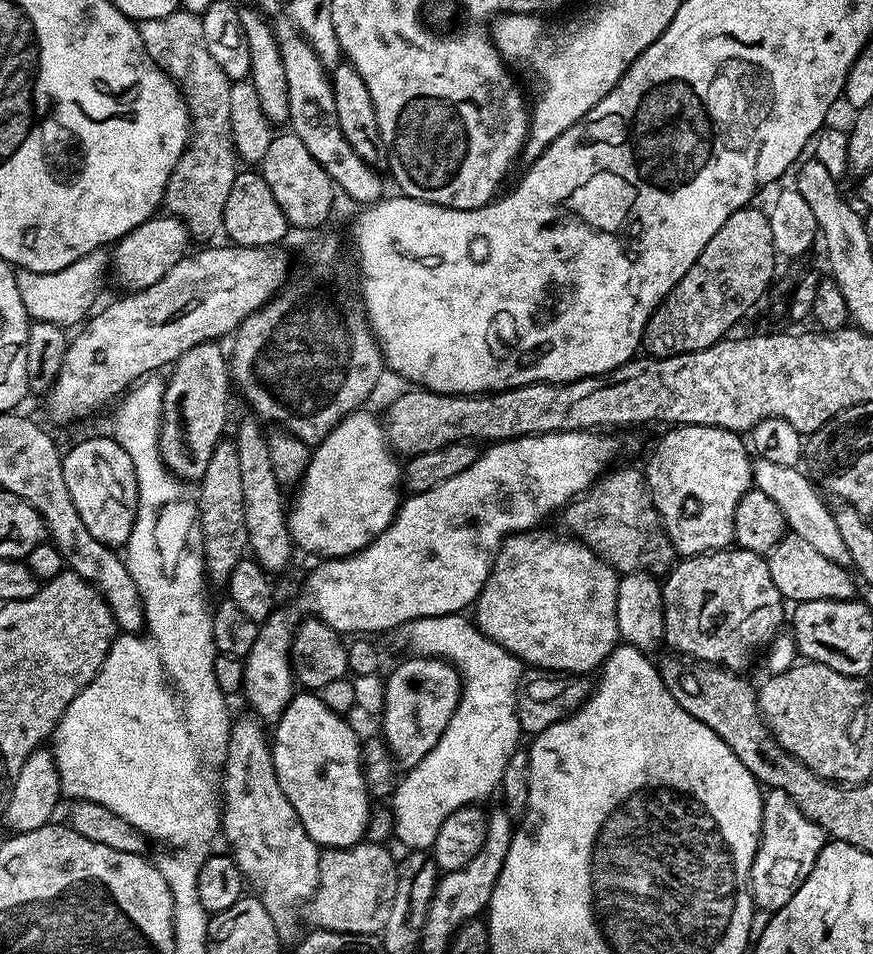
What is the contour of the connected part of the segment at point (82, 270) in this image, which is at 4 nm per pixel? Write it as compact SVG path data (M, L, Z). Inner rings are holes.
M103 251L92 252L57 272L31 272L25 268L19 269L16 272L16 285L22 298L22 306L29 317L33 321L45 320L61 326L76 323L79 325L93 311L92 303L100 292L100 279L104 276L104 268L106 272L109 267L109 257L106 258L104 255Z

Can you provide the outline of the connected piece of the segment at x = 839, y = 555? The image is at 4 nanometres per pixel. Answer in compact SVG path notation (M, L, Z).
M757 459L752 470L755 491L766 494L766 498L770 498L770 502L782 510L784 523L791 535L806 538L806 542L810 542L818 554L830 558L836 564L844 564L849 559L848 547L846 542L842 542L842 534L836 525L837 517L834 512L832 516L831 510L820 501L815 486L798 469L796 466L782 466Z

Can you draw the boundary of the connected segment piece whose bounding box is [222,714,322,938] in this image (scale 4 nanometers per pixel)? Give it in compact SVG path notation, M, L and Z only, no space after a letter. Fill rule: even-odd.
M247 714L241 720L236 720L232 724L232 733L228 736L228 753L224 756L224 800L222 796L222 836L228 839L228 844L232 849L230 849L230 855L236 864L240 868L240 873L244 875L245 881L249 885L252 884L256 889L254 889L255 895L262 902L262 906L266 906L266 910L270 914L270 918L274 918L274 926L279 930L281 937L288 938L296 932L296 916L298 920L298 913L301 911L302 905L305 901L311 899L312 895L316 893L316 888L320 884L320 856L321 849L317 844L310 838L310 834L306 834L306 830L302 826L302 822L298 818L298 814L294 810L294 806L290 806L290 802L286 798L286 794L282 794L282 786L278 782L276 777L276 771L274 770L274 762L272 761L272 745L270 743L269 737L264 736L265 725L261 723L255 715Z

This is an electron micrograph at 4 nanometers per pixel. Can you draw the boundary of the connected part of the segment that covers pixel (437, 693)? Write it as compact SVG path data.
M409 658L405 664L400 664L384 680L384 732L382 738L388 743L388 749L401 769L414 768L442 738L450 718L460 701L460 673L446 660L439 658Z

